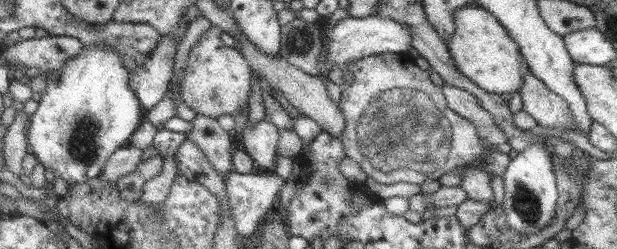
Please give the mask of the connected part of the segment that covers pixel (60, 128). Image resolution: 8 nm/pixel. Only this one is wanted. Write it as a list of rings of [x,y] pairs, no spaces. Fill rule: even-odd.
[[[84,45],[82,52],[67,62],[68,66],[64,66],[64,71],[54,71],[54,74],[46,75],[46,90],[41,96],[37,111],[30,117],[30,126],[28,130],[28,143],[30,144],[29,153],[34,155],[40,164],[44,167],[52,168],[58,177],[61,177],[71,184],[88,182],[88,179],[93,179],[101,176],[102,171],[106,168],[106,163],[110,161],[112,155],[119,149],[127,147],[130,144],[130,134],[138,128],[140,122],[140,103],[130,89],[130,70],[124,66],[125,58],[120,51],[112,45]]]

